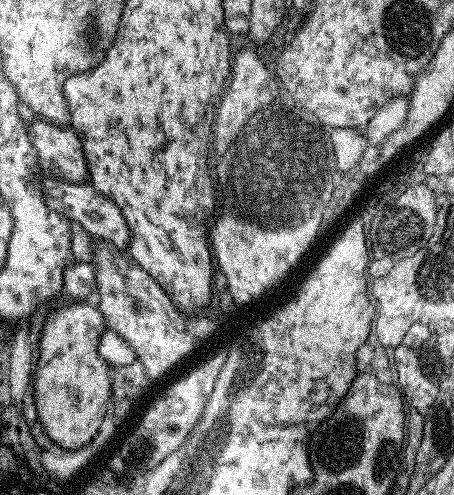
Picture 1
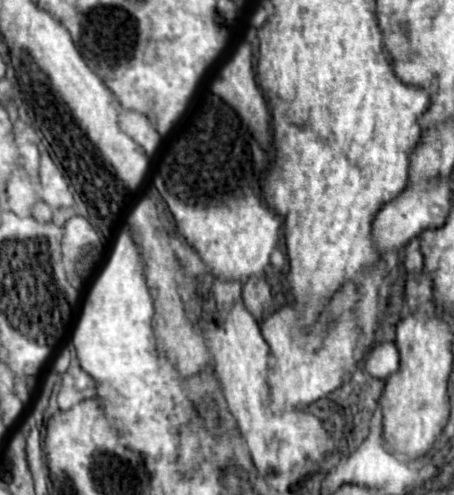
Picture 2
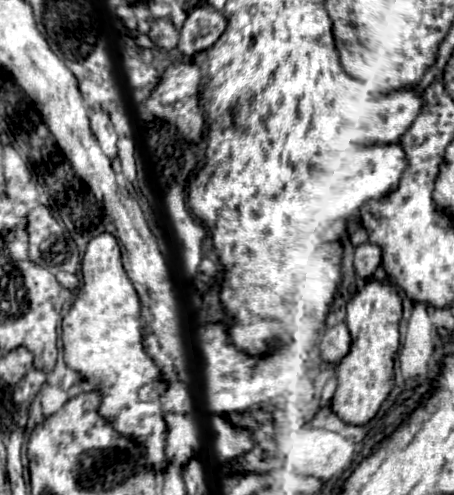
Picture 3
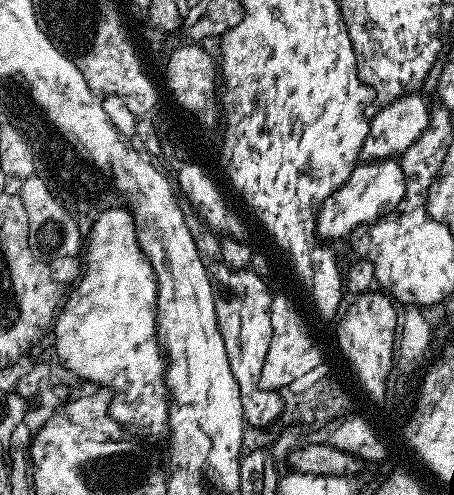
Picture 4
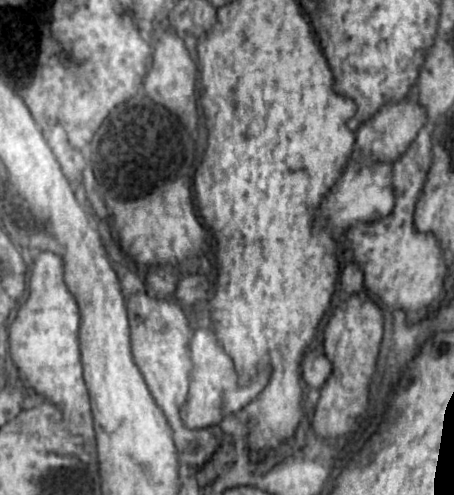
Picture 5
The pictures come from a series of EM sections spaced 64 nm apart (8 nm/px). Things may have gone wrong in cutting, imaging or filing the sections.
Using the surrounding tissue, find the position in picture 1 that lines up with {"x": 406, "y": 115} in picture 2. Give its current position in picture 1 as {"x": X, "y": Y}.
{"x": 87, "y": 105}

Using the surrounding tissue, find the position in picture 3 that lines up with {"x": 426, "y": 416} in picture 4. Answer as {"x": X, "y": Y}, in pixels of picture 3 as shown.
{"x": 434, "y": 387}

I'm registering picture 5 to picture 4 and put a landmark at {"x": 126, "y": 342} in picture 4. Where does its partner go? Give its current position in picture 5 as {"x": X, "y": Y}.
{"x": 59, "y": 362}

